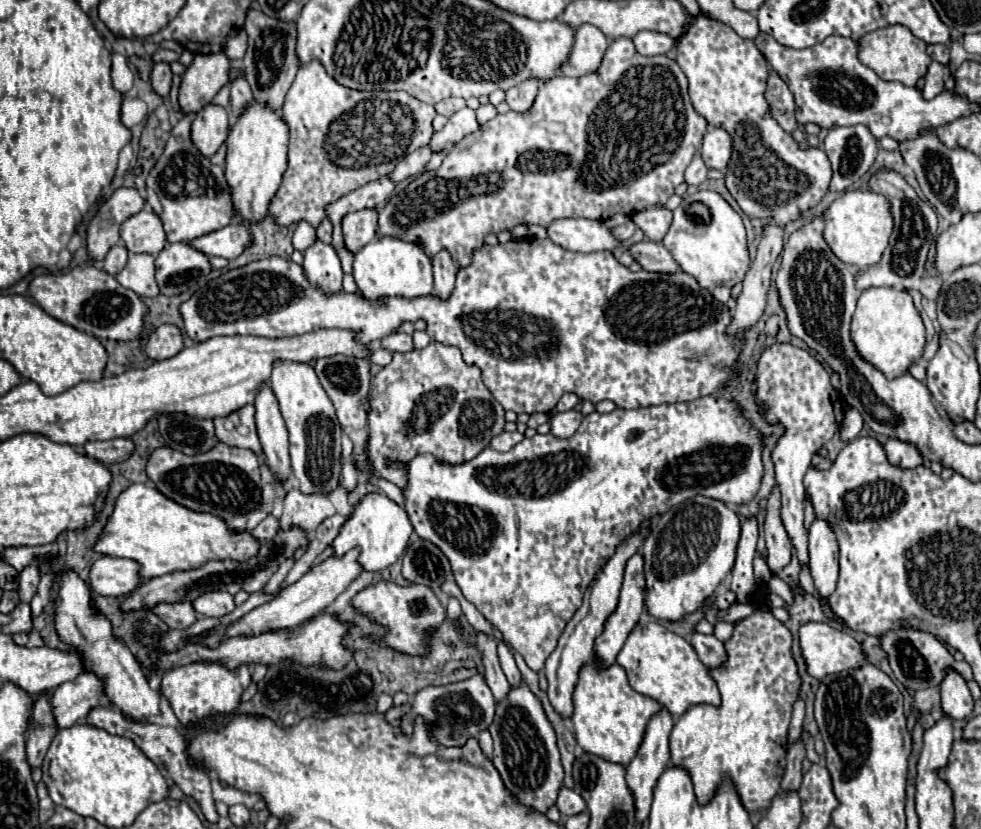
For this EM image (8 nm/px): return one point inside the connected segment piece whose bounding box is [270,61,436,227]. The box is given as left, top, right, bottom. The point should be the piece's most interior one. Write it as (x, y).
(321, 168)

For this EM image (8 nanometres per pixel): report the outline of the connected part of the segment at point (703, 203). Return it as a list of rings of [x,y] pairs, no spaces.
[[[696,191],[682,199],[664,237],[664,247],[674,255],[682,271],[692,275],[708,291],[716,287],[734,287],[744,281],[752,263],[744,223],[716,191]]]

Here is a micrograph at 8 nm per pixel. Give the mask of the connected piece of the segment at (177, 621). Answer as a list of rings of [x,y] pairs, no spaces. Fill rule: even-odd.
[[[156,603],[150,611],[170,629],[188,629],[196,621],[196,611],[190,603]]]

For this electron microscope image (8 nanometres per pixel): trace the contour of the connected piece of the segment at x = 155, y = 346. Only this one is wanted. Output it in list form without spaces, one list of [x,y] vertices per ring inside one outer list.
[[[160,325],[146,343],[146,355],[154,361],[174,357],[184,347],[184,337],[174,325]]]

